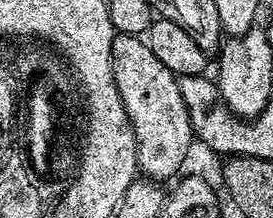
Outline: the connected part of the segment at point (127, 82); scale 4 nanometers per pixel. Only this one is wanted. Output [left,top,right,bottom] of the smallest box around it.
[112,33,194,183]

